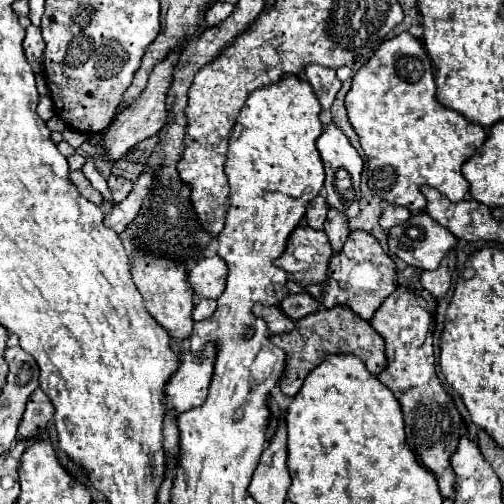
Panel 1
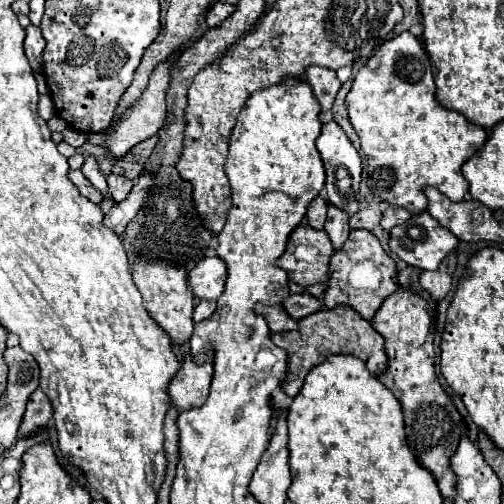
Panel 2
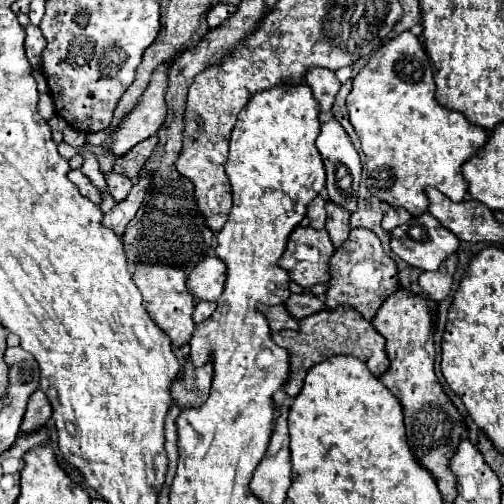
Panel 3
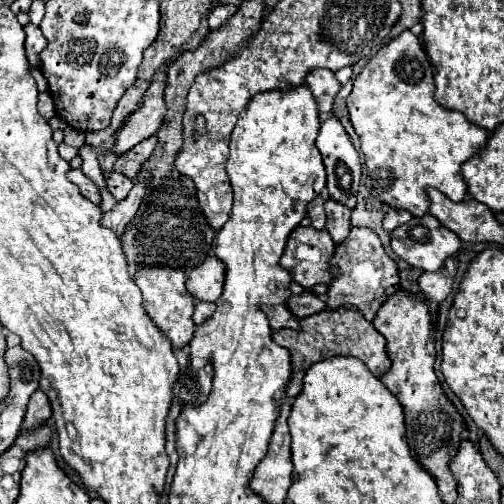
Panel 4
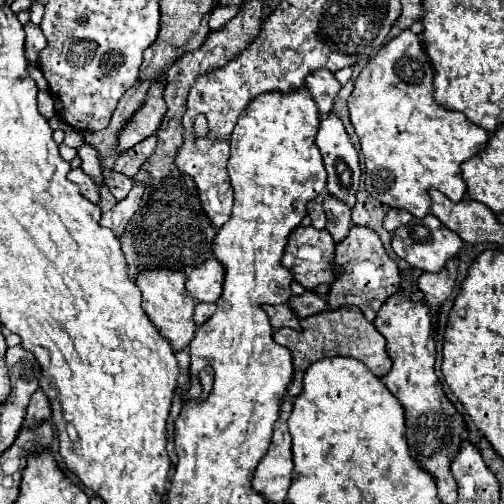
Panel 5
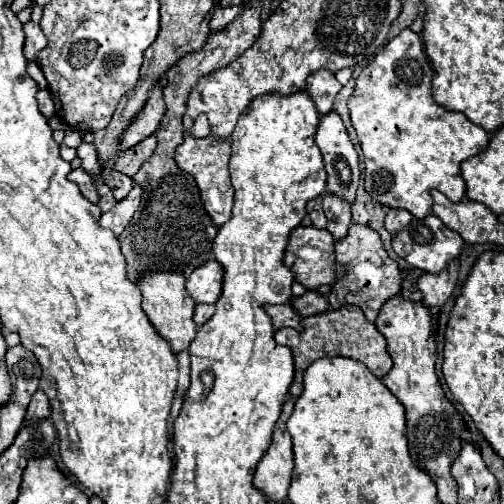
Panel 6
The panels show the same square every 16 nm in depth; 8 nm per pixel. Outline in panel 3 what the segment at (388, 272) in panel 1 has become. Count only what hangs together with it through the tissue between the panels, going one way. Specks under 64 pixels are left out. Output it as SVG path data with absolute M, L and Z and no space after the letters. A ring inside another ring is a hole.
M354 228L348 240L330 258L330 282L326 290L326 308L348 304L366 320L372 320L382 302L398 290L396 262L384 252L378 236L366 228Z

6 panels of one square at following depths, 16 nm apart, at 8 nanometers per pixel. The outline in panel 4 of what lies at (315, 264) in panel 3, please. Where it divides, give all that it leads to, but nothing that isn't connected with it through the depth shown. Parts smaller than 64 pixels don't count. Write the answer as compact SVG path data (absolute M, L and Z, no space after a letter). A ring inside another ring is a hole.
M298 226L288 238L286 252L280 258L280 266L290 272L294 282L304 288L312 288L316 284L328 284L332 280L332 254L334 242L326 230Z

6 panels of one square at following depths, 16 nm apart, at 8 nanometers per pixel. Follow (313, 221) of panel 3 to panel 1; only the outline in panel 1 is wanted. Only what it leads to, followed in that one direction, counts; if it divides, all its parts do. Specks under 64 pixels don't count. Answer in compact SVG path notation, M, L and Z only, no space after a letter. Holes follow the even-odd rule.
M316 196L316 198L312 198L310 202L308 202L308 206L306 206L306 222L308 222L308 226L310 228L314 228L314 230L322 230L322 226L324 226L324 220L326 220L326 200L324 200L324 196Z

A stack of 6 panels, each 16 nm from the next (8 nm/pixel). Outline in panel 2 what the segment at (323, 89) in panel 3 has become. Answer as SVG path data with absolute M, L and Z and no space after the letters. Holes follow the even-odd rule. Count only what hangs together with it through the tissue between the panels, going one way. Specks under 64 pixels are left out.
M310 66L310 68L306 68L304 78L312 86L322 110L330 110L340 86L342 86L342 82L336 78L336 72L322 68L322 66Z

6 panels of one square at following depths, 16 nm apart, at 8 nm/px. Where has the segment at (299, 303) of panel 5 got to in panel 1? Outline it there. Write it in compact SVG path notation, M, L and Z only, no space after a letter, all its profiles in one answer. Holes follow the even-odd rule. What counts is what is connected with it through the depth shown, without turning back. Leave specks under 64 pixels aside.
M306 292L290 294L278 306L292 320L300 320L300 318L304 318L304 316L308 316L308 314L318 310L318 302L310 294L306 294Z

